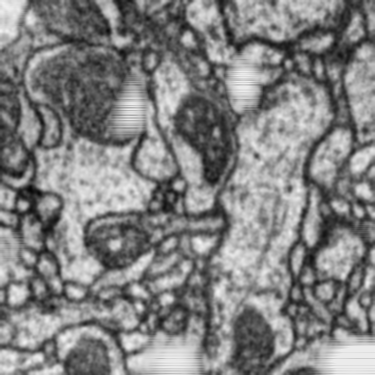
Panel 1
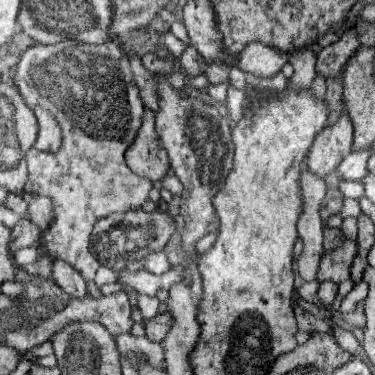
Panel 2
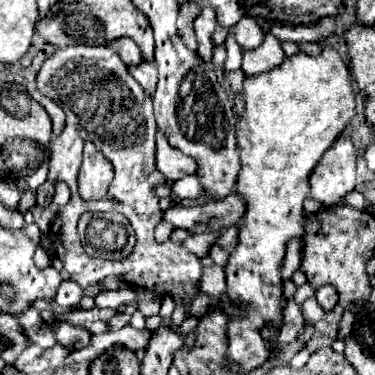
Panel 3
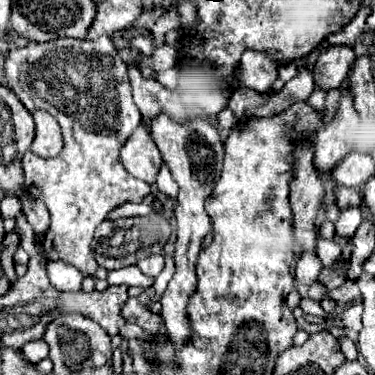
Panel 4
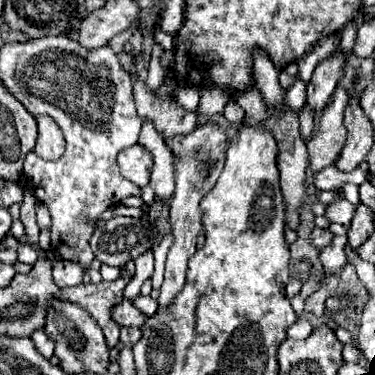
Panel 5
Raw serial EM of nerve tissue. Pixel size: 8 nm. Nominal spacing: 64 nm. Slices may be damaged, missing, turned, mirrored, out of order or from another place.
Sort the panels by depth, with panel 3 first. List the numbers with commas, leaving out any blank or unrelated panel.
3, 1, 2, 4, 5

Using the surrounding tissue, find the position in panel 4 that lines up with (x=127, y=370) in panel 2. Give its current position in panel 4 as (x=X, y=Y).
(x=127, y=365)

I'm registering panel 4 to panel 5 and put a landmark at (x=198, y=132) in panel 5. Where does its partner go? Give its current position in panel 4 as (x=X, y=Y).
(x=191, y=136)

